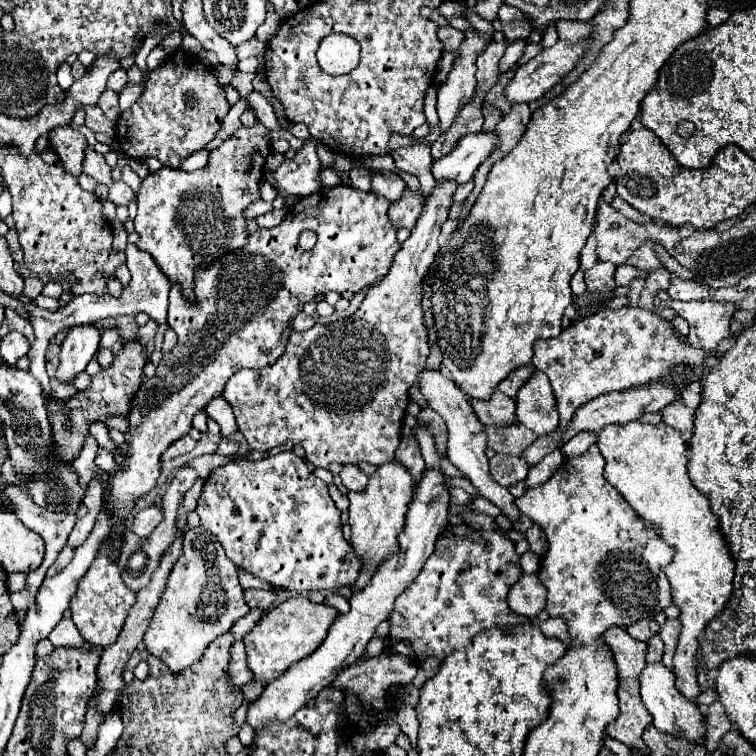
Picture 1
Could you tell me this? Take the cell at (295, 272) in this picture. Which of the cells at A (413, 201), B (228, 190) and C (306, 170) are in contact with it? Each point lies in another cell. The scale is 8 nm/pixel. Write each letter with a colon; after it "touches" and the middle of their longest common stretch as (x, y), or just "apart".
A: touches (389, 218)
B: touches (203, 266)
C: touches (310, 194)

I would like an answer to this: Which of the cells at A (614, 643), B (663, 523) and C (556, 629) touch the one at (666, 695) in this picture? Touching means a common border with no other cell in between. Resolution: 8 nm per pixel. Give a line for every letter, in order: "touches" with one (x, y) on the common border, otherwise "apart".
A: touches (640, 695)
B: touches (679, 690)
C: apart

